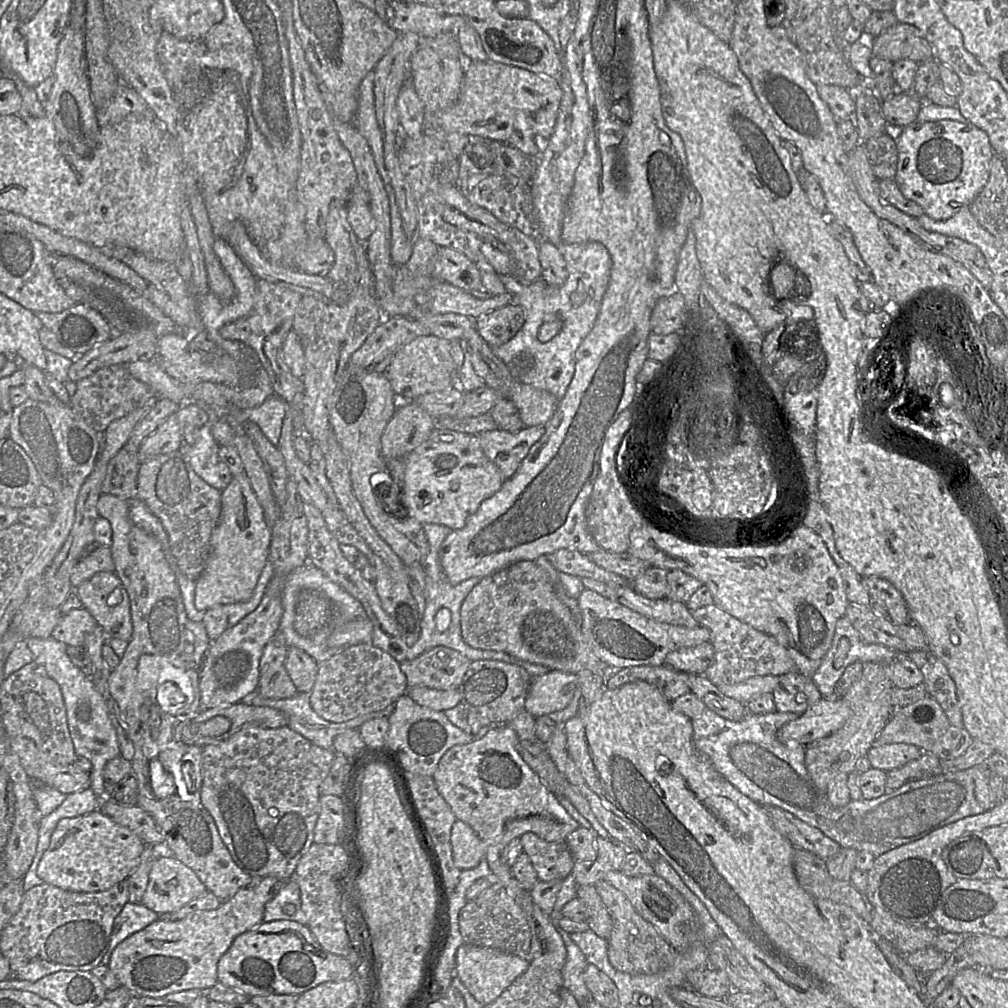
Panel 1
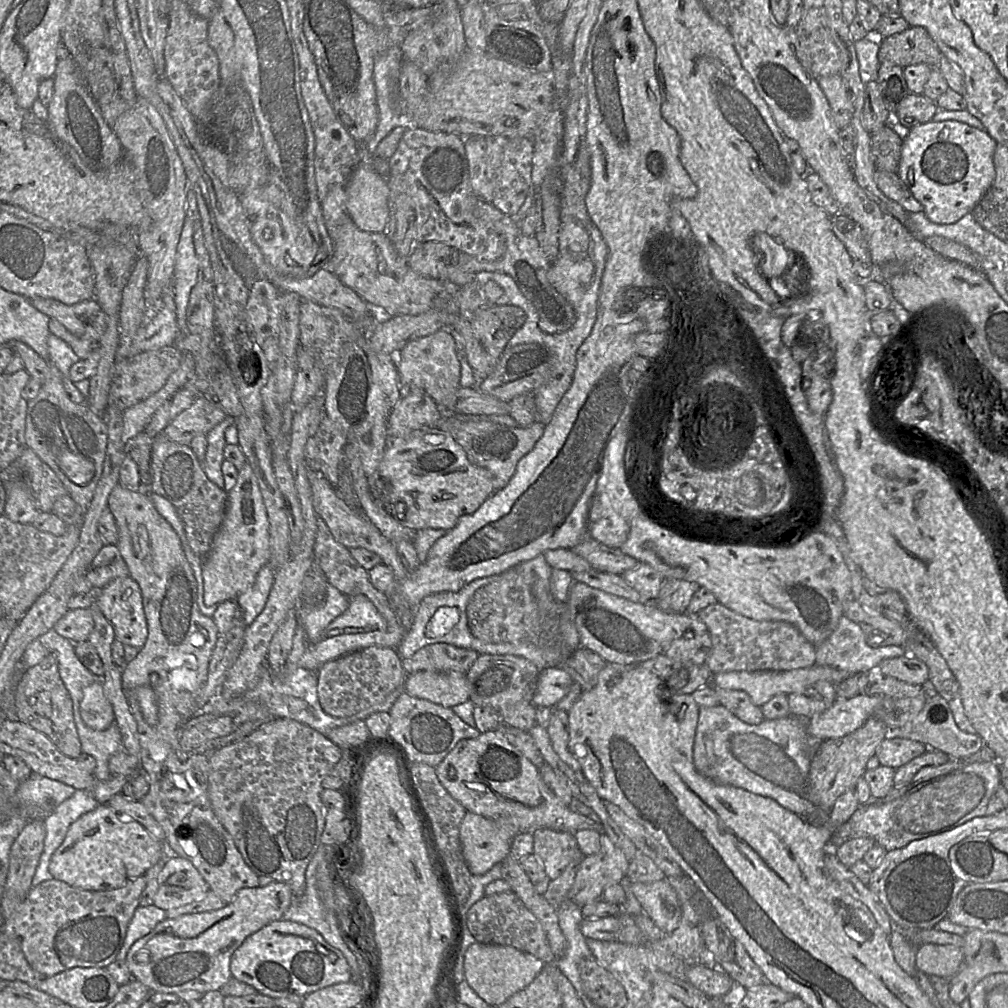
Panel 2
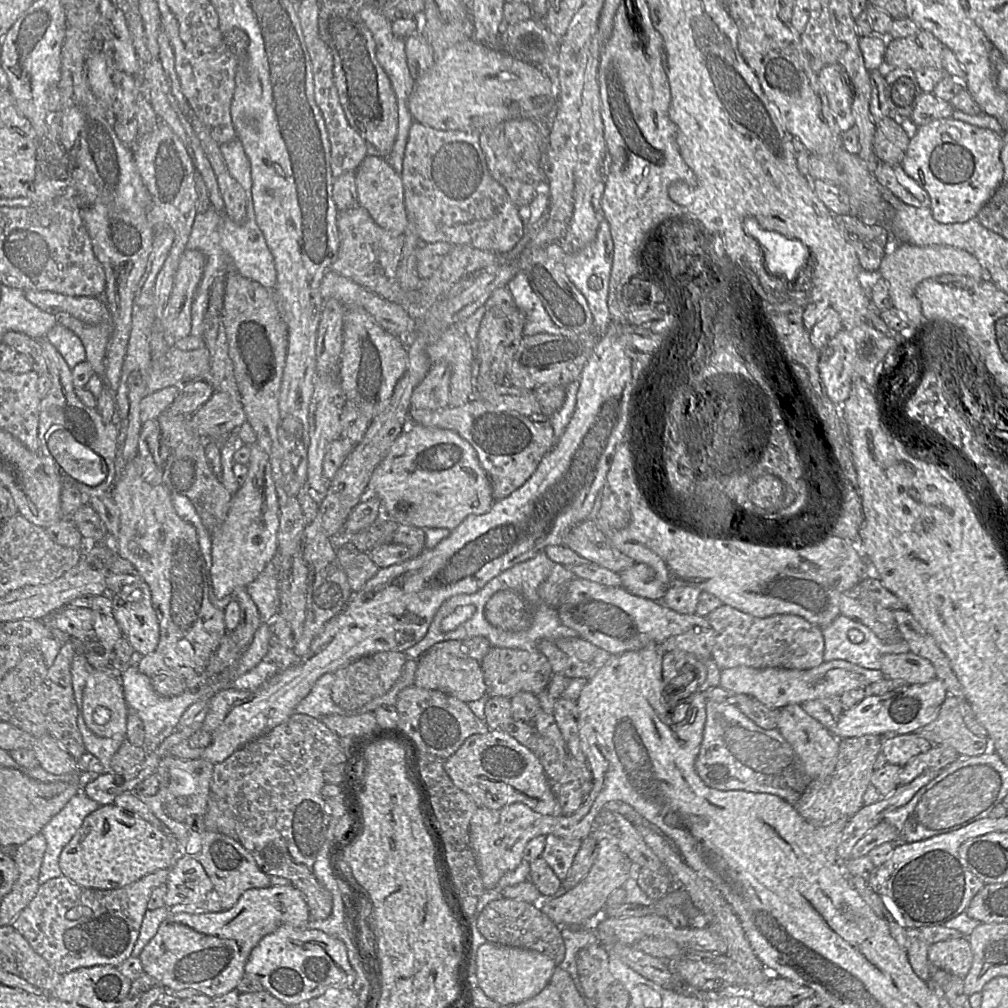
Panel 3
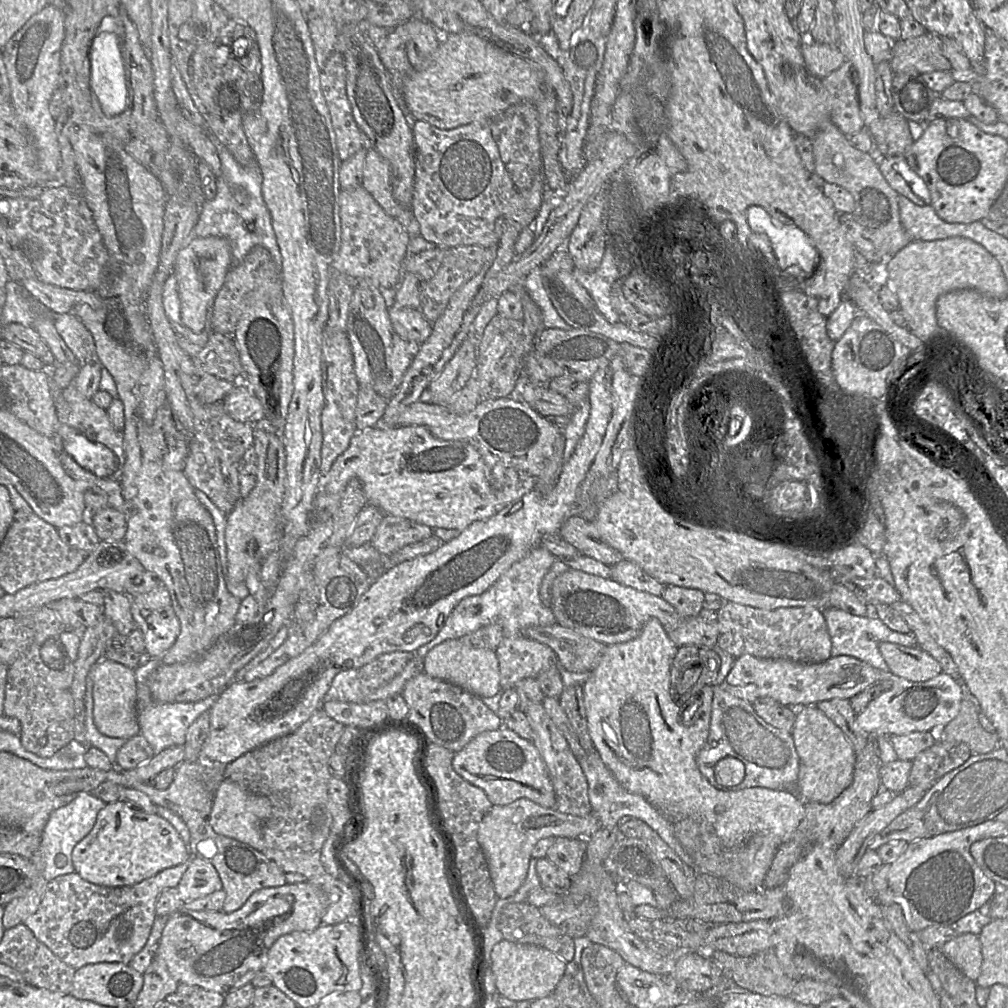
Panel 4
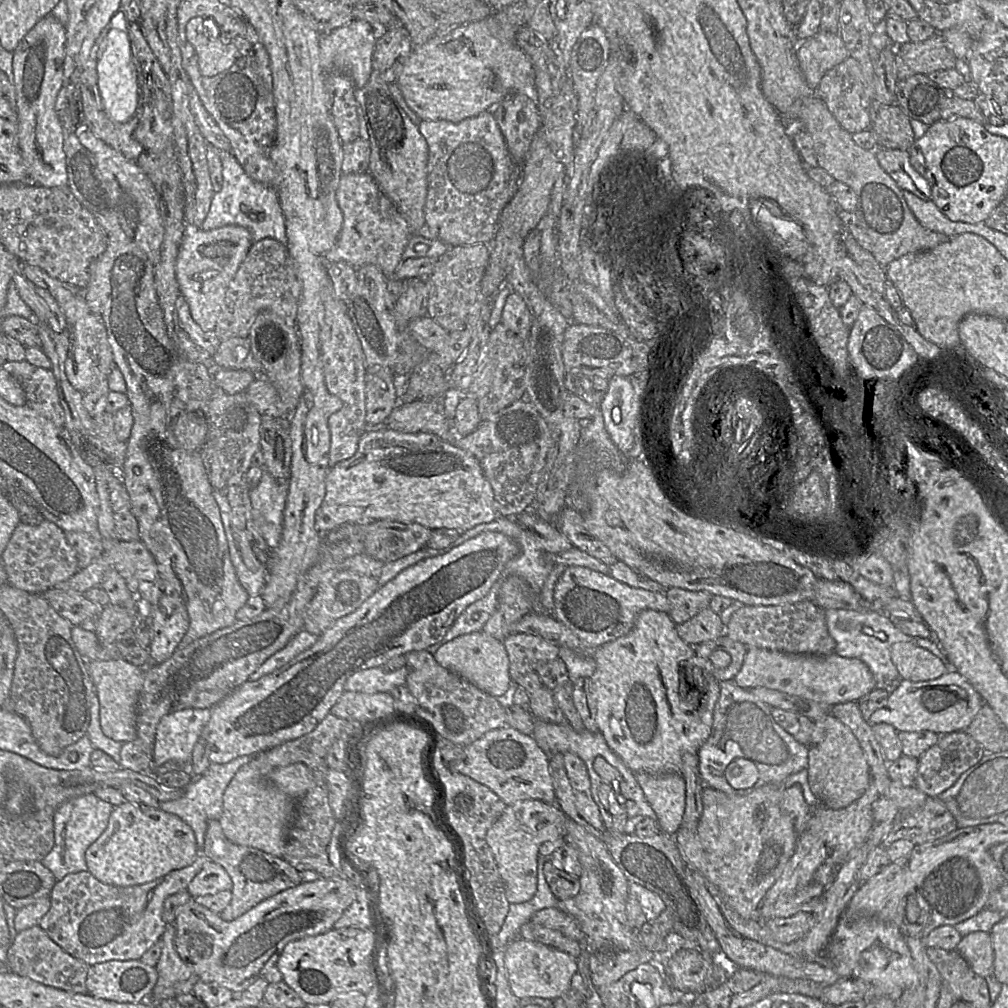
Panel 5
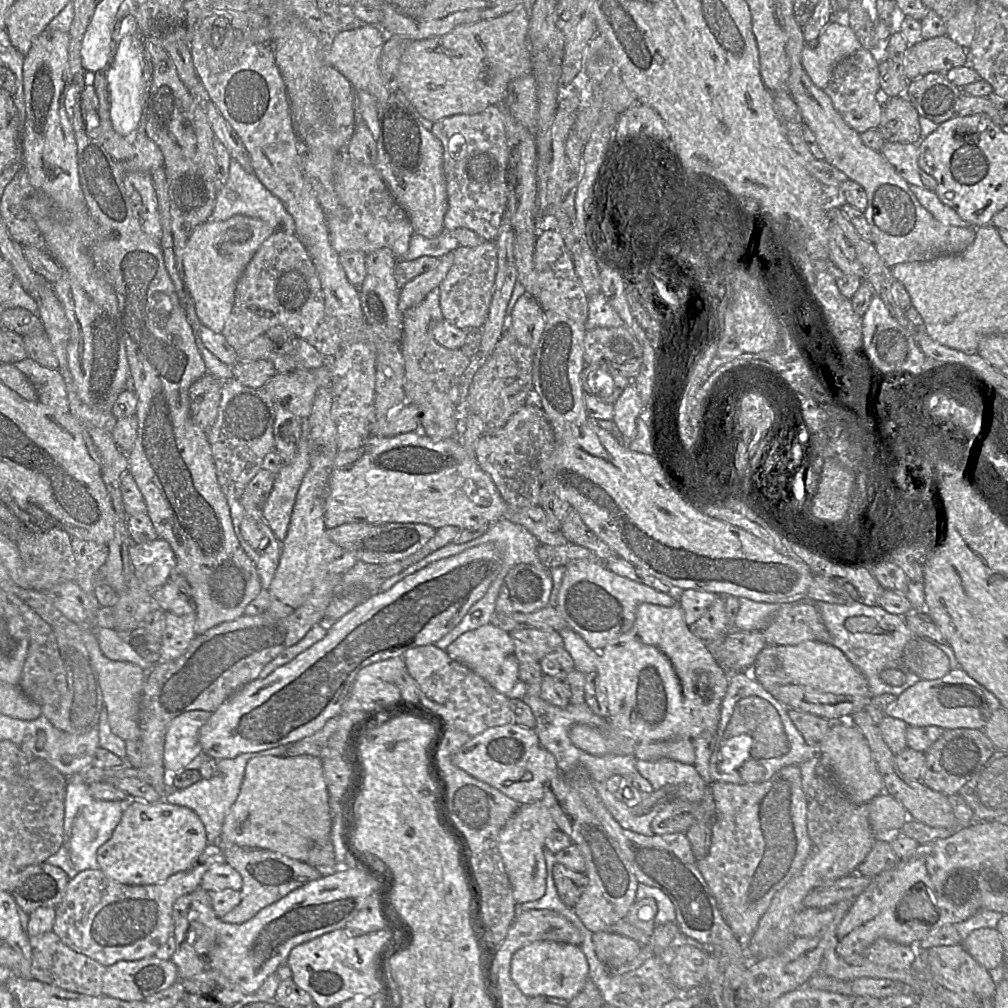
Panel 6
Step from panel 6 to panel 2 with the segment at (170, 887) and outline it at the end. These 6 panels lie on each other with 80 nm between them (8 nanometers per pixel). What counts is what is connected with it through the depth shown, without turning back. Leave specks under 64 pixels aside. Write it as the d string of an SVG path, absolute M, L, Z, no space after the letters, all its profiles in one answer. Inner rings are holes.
M142 875L120 888L93 891L52 878L32 886L25 900L4 921L3 930L19 938L27 961L43 977L75 967L106 968L117 960L146 883Z

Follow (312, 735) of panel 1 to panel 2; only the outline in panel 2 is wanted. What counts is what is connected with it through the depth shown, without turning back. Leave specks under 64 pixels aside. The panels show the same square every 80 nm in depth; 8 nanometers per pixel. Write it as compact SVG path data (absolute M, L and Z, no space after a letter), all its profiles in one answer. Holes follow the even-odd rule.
M264 664L255 687L245 692L242 696L245 699L264 705L267 710L270 711L272 717L296 720L326 735L328 731L335 727L344 726L358 720L365 720L374 713L389 712L396 699L404 691L404 685L402 685L392 691L380 703L363 709L354 715L347 717L333 717L325 713L319 703L317 683L317 671L299 668L296 671L290 671L289 673L286 673L281 669L278 674L274 674Z

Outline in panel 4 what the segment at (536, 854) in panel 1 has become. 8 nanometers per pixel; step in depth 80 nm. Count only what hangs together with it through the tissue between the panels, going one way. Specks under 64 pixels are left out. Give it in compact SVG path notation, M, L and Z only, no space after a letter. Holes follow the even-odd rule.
M557 837L545 858L568 876L575 877L581 871L586 845L587 839Z

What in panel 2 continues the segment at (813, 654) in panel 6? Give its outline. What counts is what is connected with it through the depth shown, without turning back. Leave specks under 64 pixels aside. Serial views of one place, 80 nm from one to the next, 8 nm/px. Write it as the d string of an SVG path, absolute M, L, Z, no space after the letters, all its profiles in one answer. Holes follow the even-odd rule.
M814 665L808 669L796 669L789 671L730 671L721 672L712 676L712 685L724 690L743 691L749 695L753 704L762 706L772 697L778 694L789 695L792 693L801 693L811 685L819 681L827 681L837 685L849 677L846 672L839 672L829 666Z

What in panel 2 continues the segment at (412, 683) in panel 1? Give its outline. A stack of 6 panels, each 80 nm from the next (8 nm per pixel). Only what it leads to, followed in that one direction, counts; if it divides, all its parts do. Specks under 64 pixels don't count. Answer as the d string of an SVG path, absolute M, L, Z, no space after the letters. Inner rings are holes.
M447 643L426 645L411 657L402 660L406 675L419 671L448 672L466 674L479 653L472 649L456 647Z

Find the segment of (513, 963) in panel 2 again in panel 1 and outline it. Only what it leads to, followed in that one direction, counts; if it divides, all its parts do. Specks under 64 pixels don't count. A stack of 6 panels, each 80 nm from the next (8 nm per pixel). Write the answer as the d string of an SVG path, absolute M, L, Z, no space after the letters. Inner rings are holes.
M464 943L456 952L456 972L474 998L483 1005L495 1001L512 982L523 974L530 962L494 948Z

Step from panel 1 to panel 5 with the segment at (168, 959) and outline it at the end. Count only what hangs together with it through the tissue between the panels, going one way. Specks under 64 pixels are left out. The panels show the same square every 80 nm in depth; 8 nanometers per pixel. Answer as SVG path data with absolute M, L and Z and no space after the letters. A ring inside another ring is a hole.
M340 874L339 877L331 879L319 878L314 881L302 882L263 900L232 921L224 921L218 914L196 903L191 897L184 906L178 909L176 914L174 921L175 948L181 959L191 966L196 978L206 983L225 987L235 994L240 994L262 977L266 968L275 965L276 956L289 942L331 930L344 911L352 904L354 898L354 886Z

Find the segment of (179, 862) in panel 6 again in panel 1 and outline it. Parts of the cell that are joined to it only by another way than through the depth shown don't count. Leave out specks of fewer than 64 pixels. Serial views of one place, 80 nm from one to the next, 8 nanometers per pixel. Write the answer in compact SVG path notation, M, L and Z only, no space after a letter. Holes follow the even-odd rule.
M99 807L88 814L59 821L36 871L44 883L64 890L100 892L127 879L140 864L145 846L138 835L114 822Z

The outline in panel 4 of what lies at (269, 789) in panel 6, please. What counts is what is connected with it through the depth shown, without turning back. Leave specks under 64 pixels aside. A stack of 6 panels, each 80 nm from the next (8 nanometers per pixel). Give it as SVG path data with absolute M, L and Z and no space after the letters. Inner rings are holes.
M223 780L213 792L209 822L215 833L247 844L262 853L264 841L261 828L271 812L269 798L250 793L235 782Z

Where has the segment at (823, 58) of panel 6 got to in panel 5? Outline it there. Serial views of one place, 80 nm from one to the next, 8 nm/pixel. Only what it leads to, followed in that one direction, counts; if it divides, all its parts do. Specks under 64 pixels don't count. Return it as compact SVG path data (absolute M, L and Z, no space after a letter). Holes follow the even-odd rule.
M819 31L804 41L797 40L797 60L807 83L817 88L823 76L842 63L849 52L838 33Z

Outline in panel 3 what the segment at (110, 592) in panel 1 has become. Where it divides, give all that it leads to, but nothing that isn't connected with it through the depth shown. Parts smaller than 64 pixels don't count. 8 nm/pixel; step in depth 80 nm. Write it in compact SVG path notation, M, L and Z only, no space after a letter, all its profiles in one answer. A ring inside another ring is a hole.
M143 580L137 581L116 593L107 594L111 594L113 615L123 637L142 655L155 651L160 639L160 628L148 584Z

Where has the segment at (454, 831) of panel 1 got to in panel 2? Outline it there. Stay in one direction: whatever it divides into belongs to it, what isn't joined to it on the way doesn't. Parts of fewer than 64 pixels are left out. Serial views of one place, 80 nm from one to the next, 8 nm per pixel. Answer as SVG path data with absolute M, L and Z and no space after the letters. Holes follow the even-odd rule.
M467 812L461 822L459 836L470 872L482 875L504 861L517 834L513 822Z

